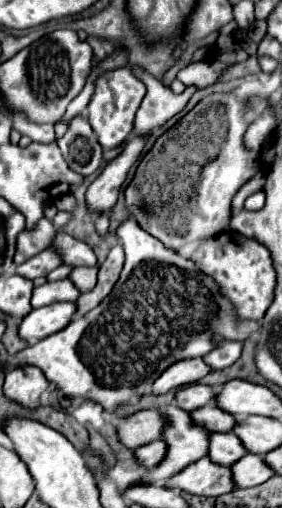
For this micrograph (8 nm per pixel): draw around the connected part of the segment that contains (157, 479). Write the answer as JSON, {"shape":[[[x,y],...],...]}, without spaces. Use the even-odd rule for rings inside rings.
{"shape":[[[166,405],[162,411],[166,411],[166,417],[170,419],[170,425],[164,433],[168,453],[154,471],[148,471],[148,475],[142,477],[142,483],[162,483],[190,463],[208,455],[212,433],[206,431],[206,427],[194,423],[188,411],[180,411],[174,405]]]}

